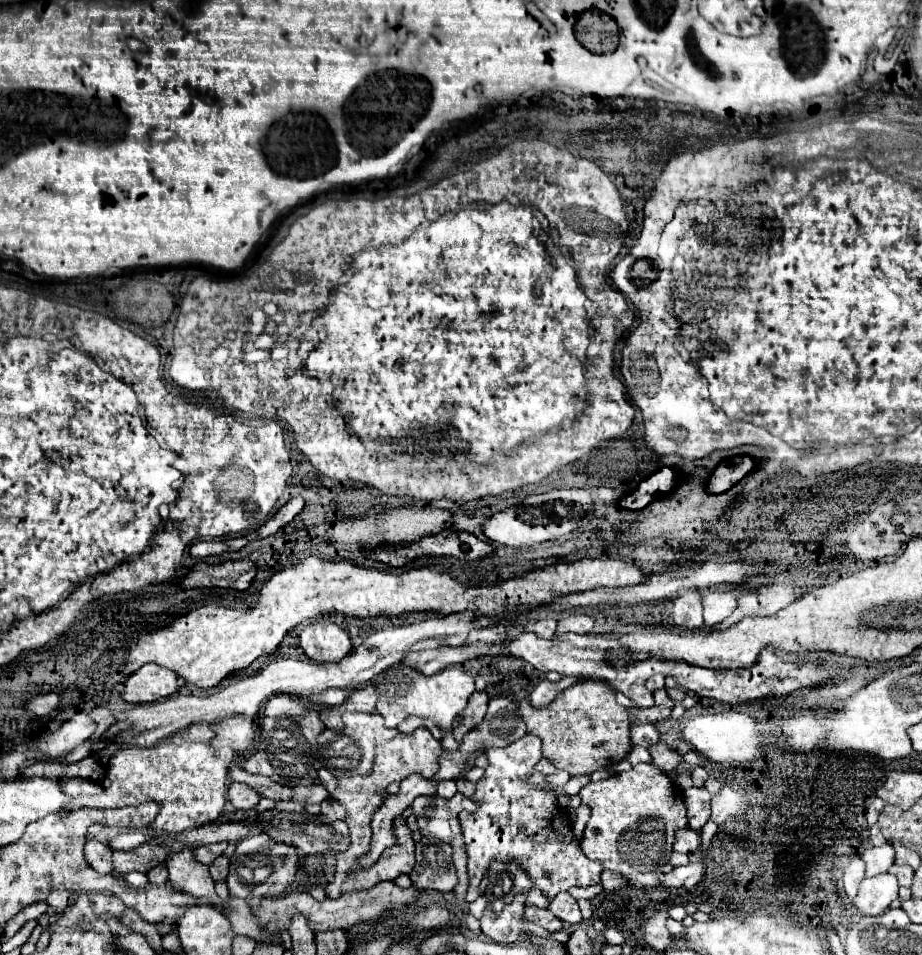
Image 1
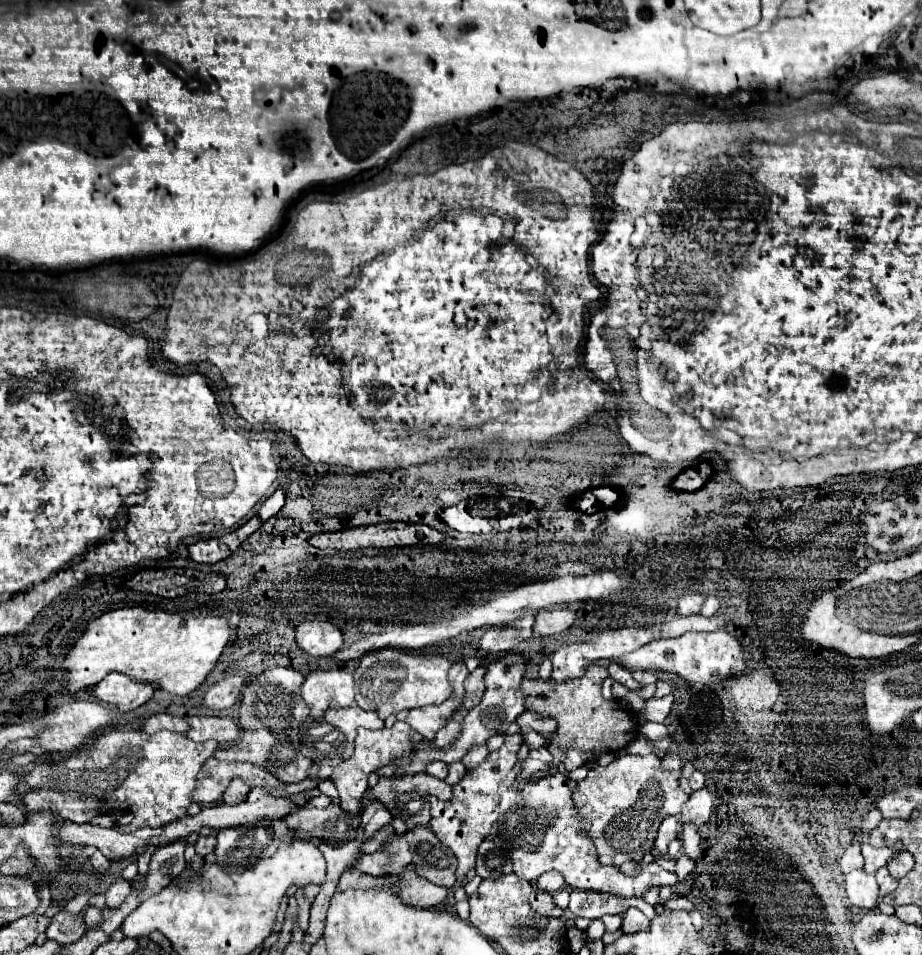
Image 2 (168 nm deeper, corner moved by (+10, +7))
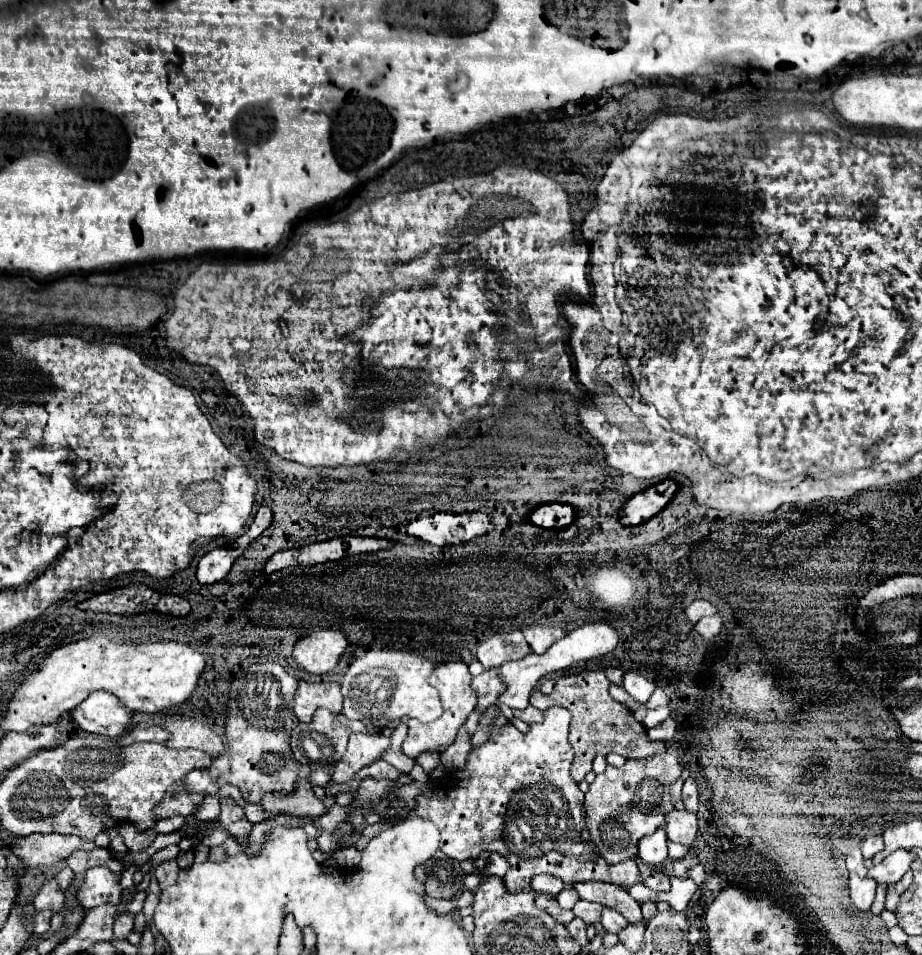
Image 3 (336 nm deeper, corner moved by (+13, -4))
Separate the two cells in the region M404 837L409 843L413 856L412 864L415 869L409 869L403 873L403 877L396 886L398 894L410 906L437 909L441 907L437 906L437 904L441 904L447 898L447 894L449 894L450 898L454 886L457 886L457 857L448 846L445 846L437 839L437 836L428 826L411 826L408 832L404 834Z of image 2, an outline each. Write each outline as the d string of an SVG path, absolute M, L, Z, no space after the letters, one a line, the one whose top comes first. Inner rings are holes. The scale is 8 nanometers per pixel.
M411 826L404 837L412 852L415 872L436 886L453 890L457 886L458 860L452 850L428 826Z
M415 869L406 870L396 888L406 904L418 908L437 909L441 907L437 904L441 904L447 898L447 894L449 894L449 898L452 894L452 890L436 886L426 878L419 876Z

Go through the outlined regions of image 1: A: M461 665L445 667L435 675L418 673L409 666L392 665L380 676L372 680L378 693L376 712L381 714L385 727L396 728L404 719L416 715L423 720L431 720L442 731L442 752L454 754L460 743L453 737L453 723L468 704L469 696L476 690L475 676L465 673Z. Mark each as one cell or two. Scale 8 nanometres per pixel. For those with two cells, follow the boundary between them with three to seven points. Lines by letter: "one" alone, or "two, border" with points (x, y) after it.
A: one

